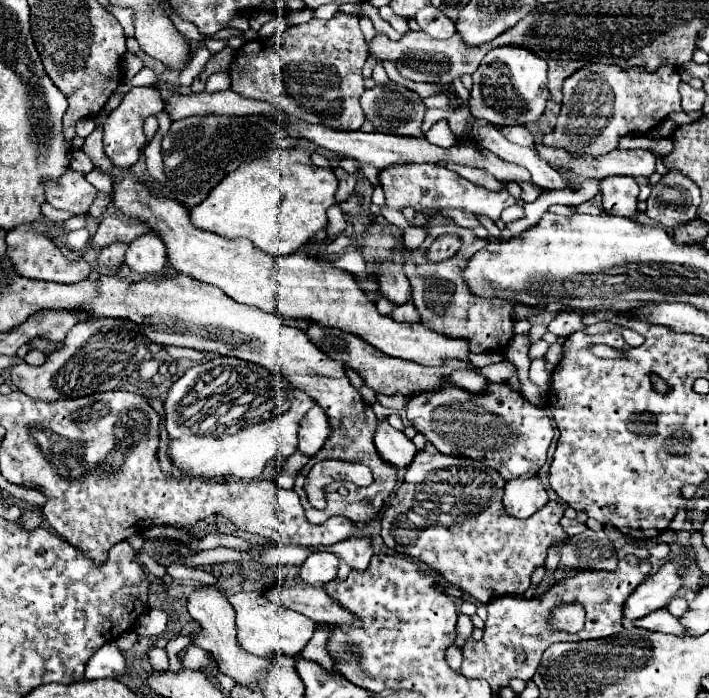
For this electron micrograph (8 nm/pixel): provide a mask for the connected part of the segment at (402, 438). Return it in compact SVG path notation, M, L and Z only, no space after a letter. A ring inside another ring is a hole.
M388 419L376 421L376 433L374 433L376 449L380 451L380 457L392 463L394 467L406 467L412 463L412 457L416 455L414 443L398 429L394 429Z

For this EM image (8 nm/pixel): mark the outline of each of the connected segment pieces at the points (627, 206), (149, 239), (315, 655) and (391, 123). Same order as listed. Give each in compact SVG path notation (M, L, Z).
M626 175L604 177L600 181L600 189L602 189L602 207L608 213L634 219L640 189L632 177Z
M154 233L140 235L130 243L124 263L138 273L148 273L148 275L162 273L166 263L166 245Z
M326 623L316 625L316 631L314 631L312 639L300 651L300 657L306 657L306 659L316 661L326 671L334 671L334 657L328 651L328 641L330 641L332 633L334 633L334 627L332 625L326 625Z
M390 81L386 85L374 85L372 89L366 89L360 97L360 103L366 113L366 119L374 125L376 131L394 133L394 135L422 135L420 127L426 113L426 105L416 91Z

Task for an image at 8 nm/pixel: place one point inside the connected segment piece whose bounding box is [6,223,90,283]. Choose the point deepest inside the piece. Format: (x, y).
(36, 256)

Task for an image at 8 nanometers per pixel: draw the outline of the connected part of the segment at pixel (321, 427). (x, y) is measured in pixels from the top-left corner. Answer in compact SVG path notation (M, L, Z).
M314 405L300 421L300 431L298 431L300 445L298 445L298 449L308 457L316 455L322 449L324 441L328 439L328 431L330 431L330 427L328 427L326 413L318 405Z

